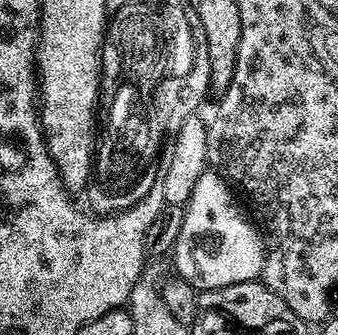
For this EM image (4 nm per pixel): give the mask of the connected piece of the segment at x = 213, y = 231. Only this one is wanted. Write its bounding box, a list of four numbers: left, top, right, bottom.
[173,169,264,292]

